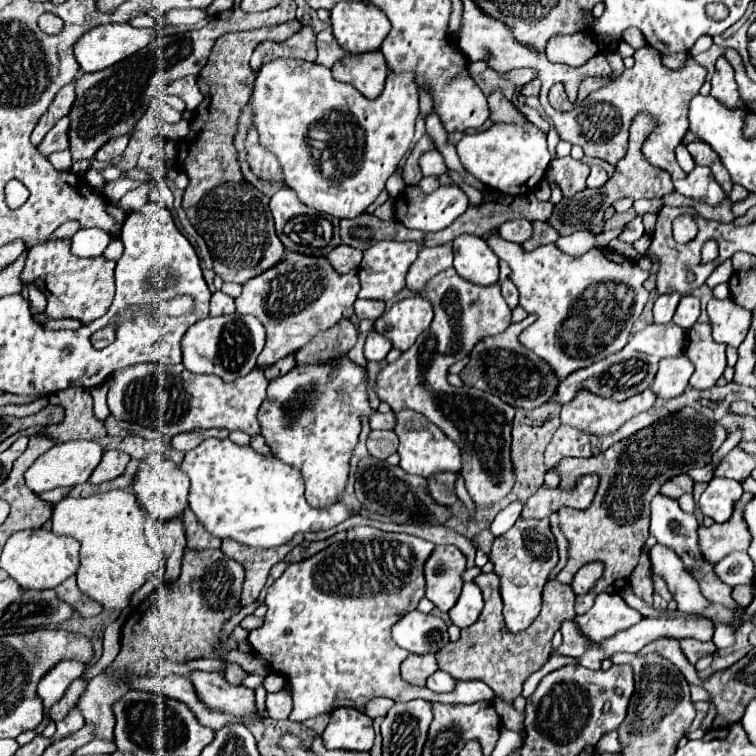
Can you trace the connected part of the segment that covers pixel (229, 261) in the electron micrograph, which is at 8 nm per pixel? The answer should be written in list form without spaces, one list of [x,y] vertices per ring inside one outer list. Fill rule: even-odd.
[[[290,20],[270,28],[234,32],[218,38],[208,64],[198,76],[198,86],[204,100],[194,112],[190,134],[178,142],[178,168],[190,180],[184,192],[182,208],[190,224],[204,238],[214,260],[214,272],[224,282],[246,284],[246,280],[274,268],[274,264],[278,264],[278,260],[284,256],[284,246],[274,232],[274,220],[268,210],[270,198],[244,180],[238,150],[234,146],[234,134],[240,112],[250,100],[254,72],[250,70],[248,60],[254,48],[264,40],[284,42],[300,28],[302,24],[298,20]]]

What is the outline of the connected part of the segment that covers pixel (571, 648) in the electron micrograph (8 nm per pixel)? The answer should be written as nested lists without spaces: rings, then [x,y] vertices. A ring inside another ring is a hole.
[[[568,620],[568,622],[564,622],[562,624],[562,628],[560,628],[560,632],[562,632],[562,636],[564,636],[564,640],[562,640],[562,644],[558,646],[558,648],[554,648],[552,650],[552,654],[560,654],[560,656],[580,656],[584,650],[586,650],[586,646],[590,644],[582,634],[578,634],[576,632],[578,630],[578,626],[574,626],[574,622],[572,620]]]

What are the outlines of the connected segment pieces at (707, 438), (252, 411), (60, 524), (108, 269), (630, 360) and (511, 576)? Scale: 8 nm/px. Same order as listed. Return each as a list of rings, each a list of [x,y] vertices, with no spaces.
[[[684,406],[678,412],[672,412],[670,418],[666,416],[664,420],[656,420],[654,424],[650,424],[648,428],[638,430],[636,434],[632,434],[630,438],[624,438],[616,444],[612,444],[608,450],[602,450],[598,456],[590,456],[590,458],[566,458],[562,460],[556,470],[562,478],[560,486],[562,488],[570,488],[578,476],[586,476],[586,474],[598,474],[600,476],[600,486],[598,492],[590,504],[588,510],[560,510],[560,528],[564,532],[564,536],[570,540],[570,560],[568,566],[556,576],[562,584],[572,584],[574,574],[578,572],[578,568],[582,568],[584,564],[590,564],[594,560],[604,564],[604,574],[602,578],[590,588],[590,592],[576,596],[576,614],[584,614],[592,608],[596,594],[600,592],[620,592],[626,584],[628,578],[634,570],[634,566],[640,560],[640,552],[644,542],[648,540],[648,526],[650,526],[650,500],[658,494],[660,486],[668,480],[674,478],[676,474],[686,474],[692,468],[700,468],[710,464],[712,456],[718,452],[718,448],[722,446],[722,442],[726,440],[726,428],[720,426],[714,420],[708,420],[704,414],[700,414],[698,410],[694,410],[692,406]]]
[[[136,364],[126,370],[118,370],[108,378],[110,392],[108,392],[108,406],[110,414],[116,420],[134,422],[148,428],[158,428],[166,436],[176,436],[180,432],[190,432],[198,428],[226,428],[226,430],[242,430],[250,436],[260,434],[258,424],[258,408],[262,400],[266,398],[266,386],[268,380],[264,378],[264,372],[254,368],[250,374],[238,378],[238,382],[222,382],[218,376],[202,376],[188,372],[182,364],[178,366],[160,366],[160,364]]]
[[[110,490],[106,494],[96,494],[90,498],[70,498],[66,496],[52,508],[52,532],[72,536],[80,542],[80,568],[76,572],[78,588],[100,602],[104,610],[126,610],[130,606],[132,594],[146,582],[148,576],[158,572],[164,564],[164,554],[148,546],[144,534],[144,512],[130,490]]]
[[[46,240],[32,246],[20,280],[36,284],[48,300],[48,318],[74,318],[90,324],[104,316],[114,298],[114,262],[104,256],[78,258],[70,252],[70,240]]]
[[[674,322],[662,324],[662,326],[650,324],[644,330],[636,332],[620,352],[616,352],[612,356],[606,356],[604,360],[600,360],[600,362],[596,362],[592,366],[580,368],[580,370],[572,372],[568,378],[564,378],[562,384],[558,386],[558,392],[554,396],[554,402],[566,404],[580,390],[588,390],[588,392],[592,392],[596,396],[612,398],[612,400],[622,402],[622,400],[626,400],[630,396],[636,396],[636,394],[644,392],[646,388],[650,388],[652,386],[652,380],[654,380],[654,374],[658,370],[658,362],[662,358],[666,358],[666,356],[684,354],[686,352],[686,346],[688,346],[688,336]]]
[[[518,518],[516,524],[494,540],[490,562],[494,564],[494,574],[500,578],[500,596],[504,602],[504,622],[510,632],[526,630],[534,618],[540,614],[540,594],[542,588],[552,572],[552,568],[558,564],[558,548],[556,538],[550,532],[548,518],[544,520],[530,520],[530,518]]]

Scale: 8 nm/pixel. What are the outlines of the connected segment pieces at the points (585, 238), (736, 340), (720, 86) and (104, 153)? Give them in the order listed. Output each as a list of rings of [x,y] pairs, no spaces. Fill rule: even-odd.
[[[578,232],[578,234],[568,236],[568,246],[562,252],[572,254],[572,256],[580,256],[580,254],[586,254],[588,250],[592,250],[590,248],[590,232]]]
[[[731,297],[724,300],[712,298],[706,311],[712,324],[714,340],[738,348],[740,342],[746,338],[752,314],[746,308],[734,304]]]
[[[724,56],[718,58],[716,62],[716,72],[712,76],[712,92],[710,92],[720,104],[726,104],[728,108],[744,108],[746,104],[738,94],[736,80],[734,80],[734,70],[730,64],[726,64]]]
[[[118,136],[118,138],[112,138],[108,140],[98,152],[96,152],[96,160],[100,162],[110,162],[114,160],[116,156],[120,156],[124,150],[126,150],[126,144],[128,144],[128,136]]]

